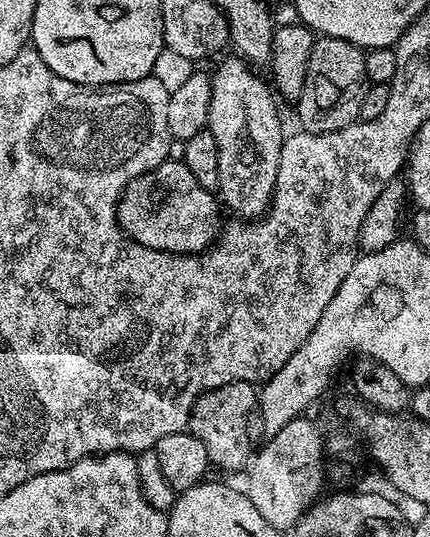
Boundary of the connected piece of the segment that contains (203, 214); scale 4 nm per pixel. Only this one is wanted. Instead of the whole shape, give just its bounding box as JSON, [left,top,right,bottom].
[118,158,220,254]

